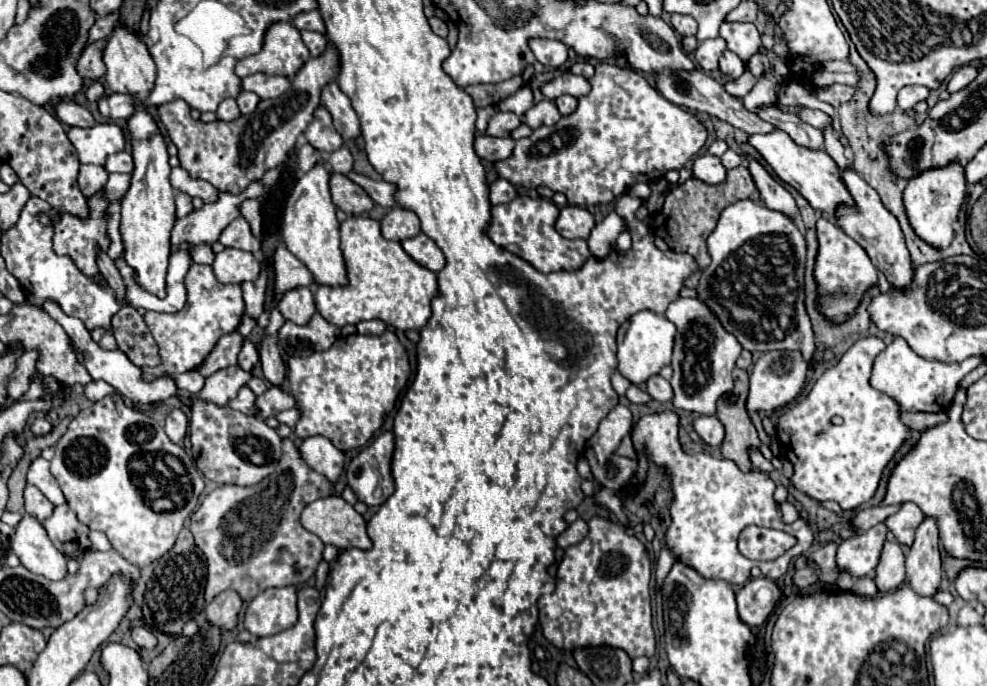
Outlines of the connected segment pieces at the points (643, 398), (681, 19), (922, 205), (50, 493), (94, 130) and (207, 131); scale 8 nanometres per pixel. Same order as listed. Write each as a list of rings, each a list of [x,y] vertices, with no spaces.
[[[635,384],[627,390],[627,398],[629,398],[629,402],[633,402],[633,404],[647,404],[647,402],[651,400],[651,396],[649,396],[647,392],[643,392],[641,388],[637,388]]]
[[[673,14],[671,16],[671,26],[681,36],[693,36],[697,32],[697,22],[691,16],[683,16],[683,14]]]
[[[953,160],[941,168],[929,168],[907,182],[903,192],[909,222],[919,238],[935,248],[947,248],[953,240],[953,222],[965,200],[965,168]]]
[[[41,456],[29,466],[29,472],[27,472],[27,482],[37,486],[53,504],[63,504],[65,502],[65,496],[55,480],[55,476],[51,474],[49,470],[49,462],[43,460]]]
[[[95,122],[95,126],[91,128],[69,128],[67,138],[71,140],[71,144],[75,146],[75,150],[79,152],[79,162],[81,164],[105,164],[105,158],[113,152],[121,152],[125,150],[125,130],[121,126],[117,126],[115,122]]]
[[[329,44],[327,52],[319,58],[311,58],[305,62],[305,66],[293,76],[291,82],[291,92],[275,98],[275,100],[261,100],[255,108],[253,114],[247,116],[239,116],[233,122],[223,122],[223,120],[215,120],[215,122],[201,122],[201,120],[193,120],[191,118],[191,108],[185,100],[175,98],[167,104],[157,106],[159,112],[159,120],[163,122],[167,136],[171,138],[171,142],[177,146],[179,150],[179,164],[183,170],[187,170],[187,174],[191,178],[201,178],[211,182],[219,192],[229,192],[229,194],[241,194],[243,190],[247,190],[249,184],[261,180],[261,176],[271,170],[277,168],[279,164],[285,162],[289,150],[295,146],[297,136],[307,128],[307,124],[313,118],[313,110],[319,106],[321,102],[321,88],[323,84],[327,84],[327,80],[331,80],[331,76],[337,76],[339,72],[339,62],[337,62],[337,52],[335,48]]]

